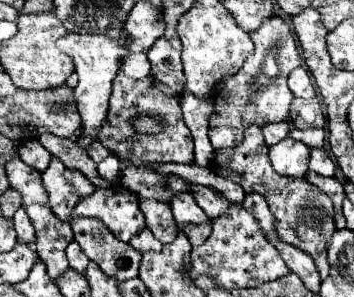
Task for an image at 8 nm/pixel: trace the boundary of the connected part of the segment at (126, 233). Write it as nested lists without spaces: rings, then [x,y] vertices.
[[[95,189],[89,197],[79,201],[69,221],[89,217],[99,219],[119,239],[129,241],[133,235],[145,229],[145,219],[139,209],[139,199],[129,189]]]

